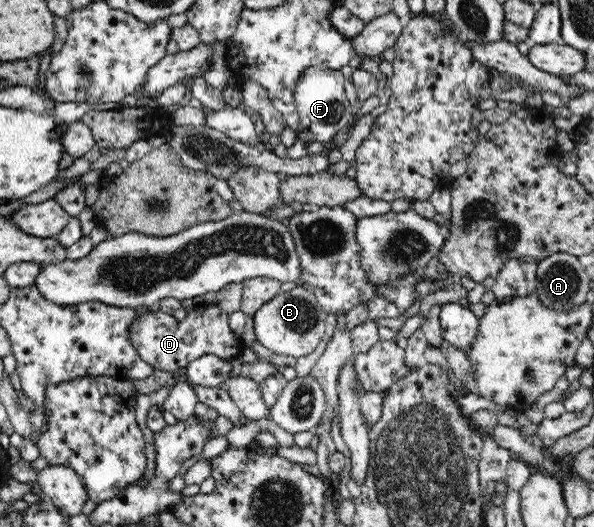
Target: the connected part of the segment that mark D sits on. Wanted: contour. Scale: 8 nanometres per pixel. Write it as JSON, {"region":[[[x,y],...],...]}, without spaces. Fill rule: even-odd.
{"region":[[[206,302],[188,312],[182,321],[177,321],[161,310],[142,315],[132,324],[132,344],[147,364],[173,374],[180,374],[191,361],[205,354],[233,360],[245,351],[242,341],[232,334],[229,315],[216,303]]]}

